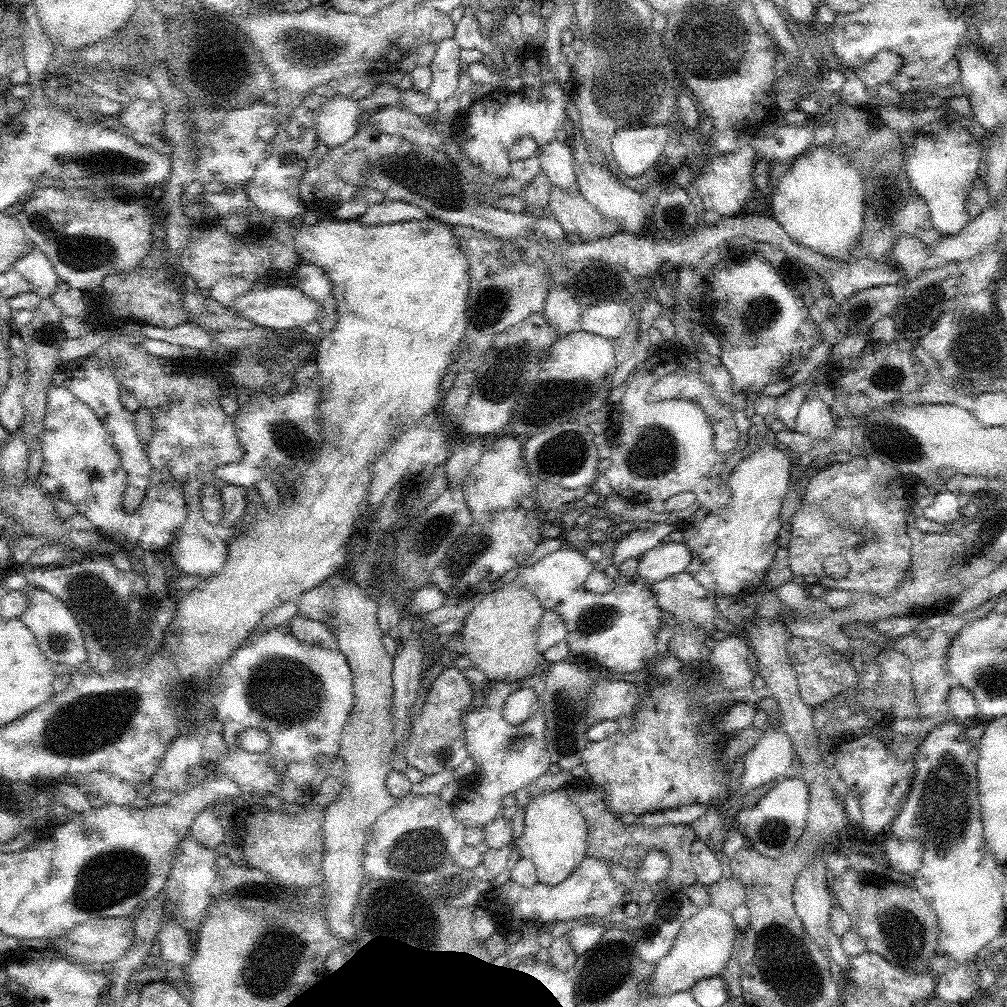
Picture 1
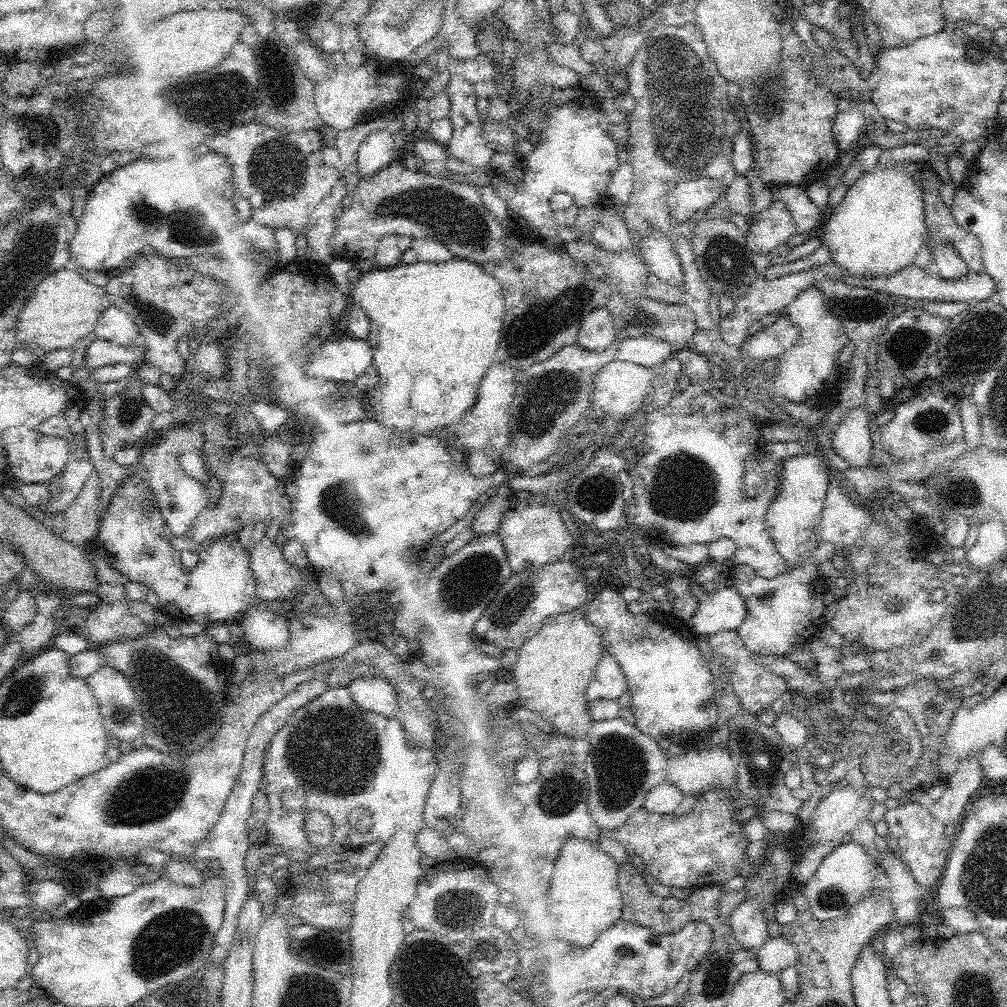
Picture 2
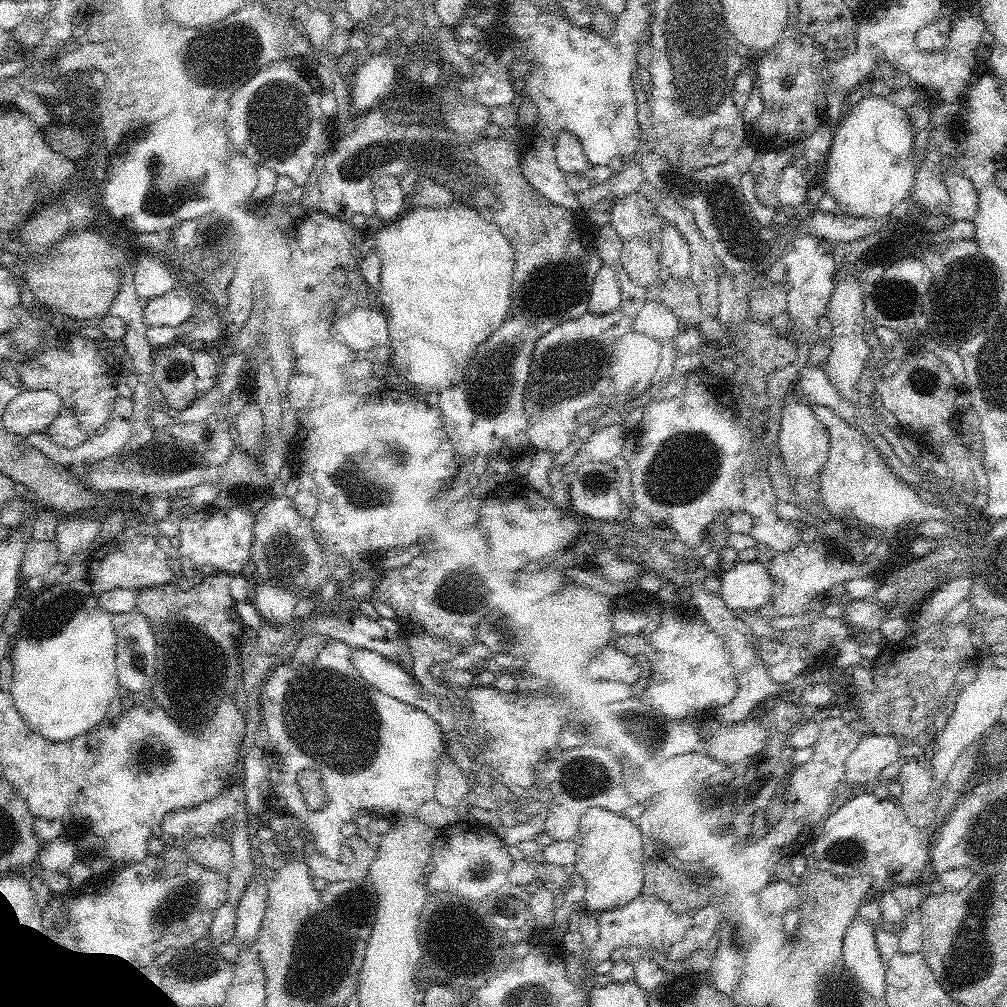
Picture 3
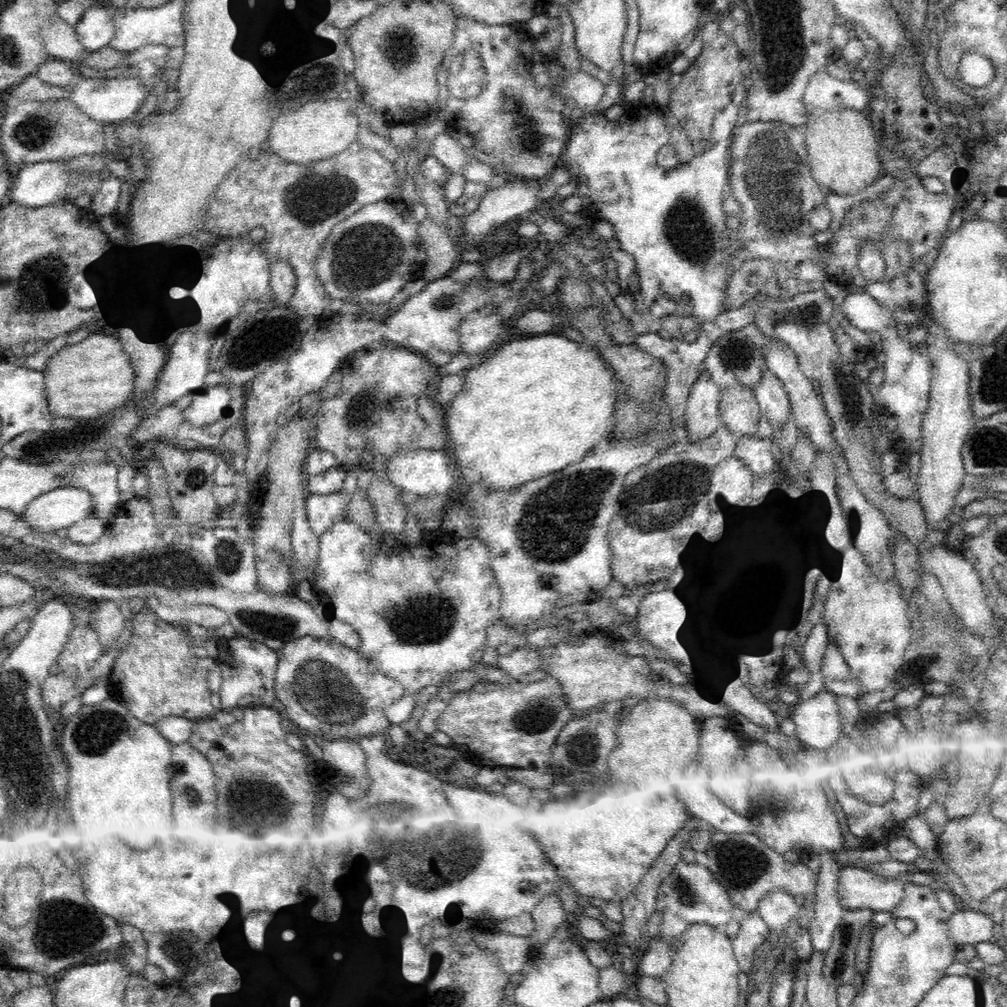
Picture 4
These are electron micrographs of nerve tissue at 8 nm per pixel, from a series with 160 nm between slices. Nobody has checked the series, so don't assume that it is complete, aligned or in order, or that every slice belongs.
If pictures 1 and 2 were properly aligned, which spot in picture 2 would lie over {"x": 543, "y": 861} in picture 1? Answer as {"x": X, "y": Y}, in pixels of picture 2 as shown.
{"x": 573, "y": 926}

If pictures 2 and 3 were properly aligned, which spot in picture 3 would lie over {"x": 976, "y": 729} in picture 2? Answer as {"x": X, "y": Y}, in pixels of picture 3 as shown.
{"x": 1002, "y": 686}

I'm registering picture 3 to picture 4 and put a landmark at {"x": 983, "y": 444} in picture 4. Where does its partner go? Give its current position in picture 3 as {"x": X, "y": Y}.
{"x": 883, "y": 298}

